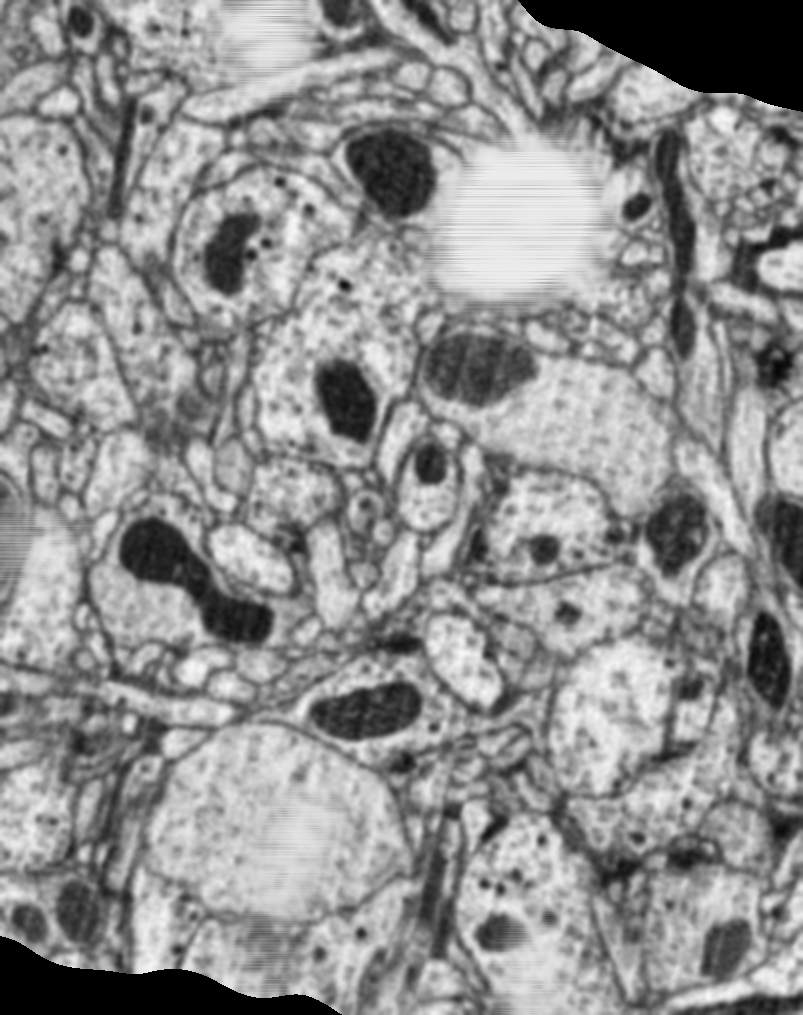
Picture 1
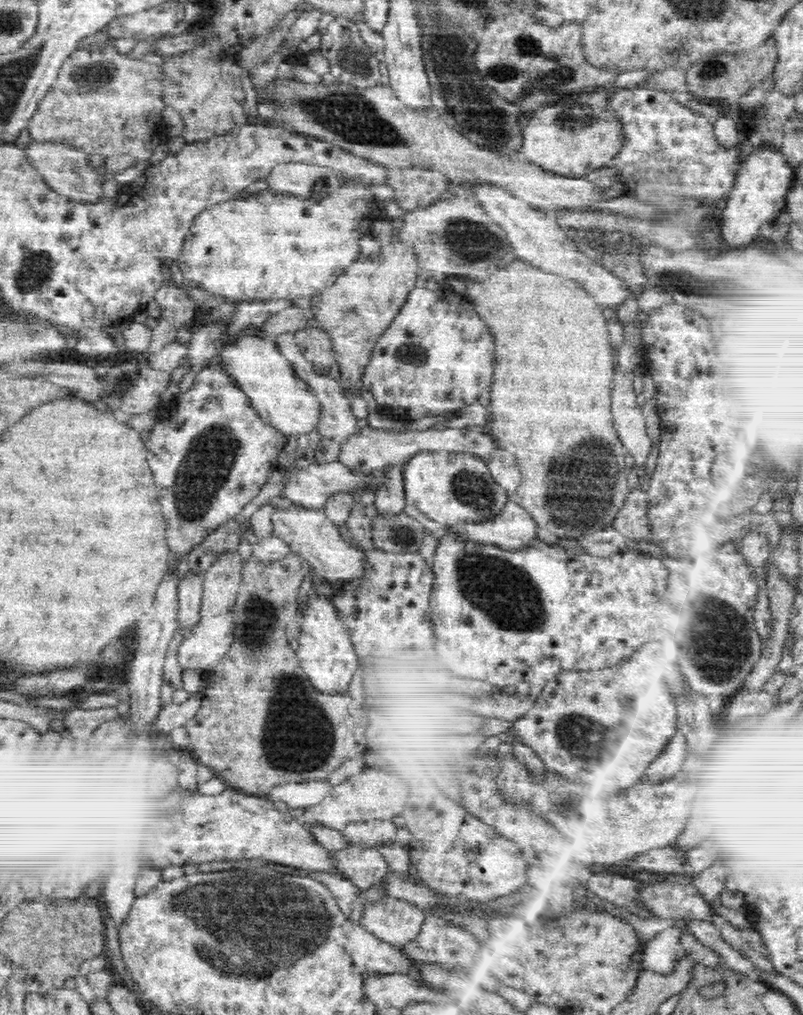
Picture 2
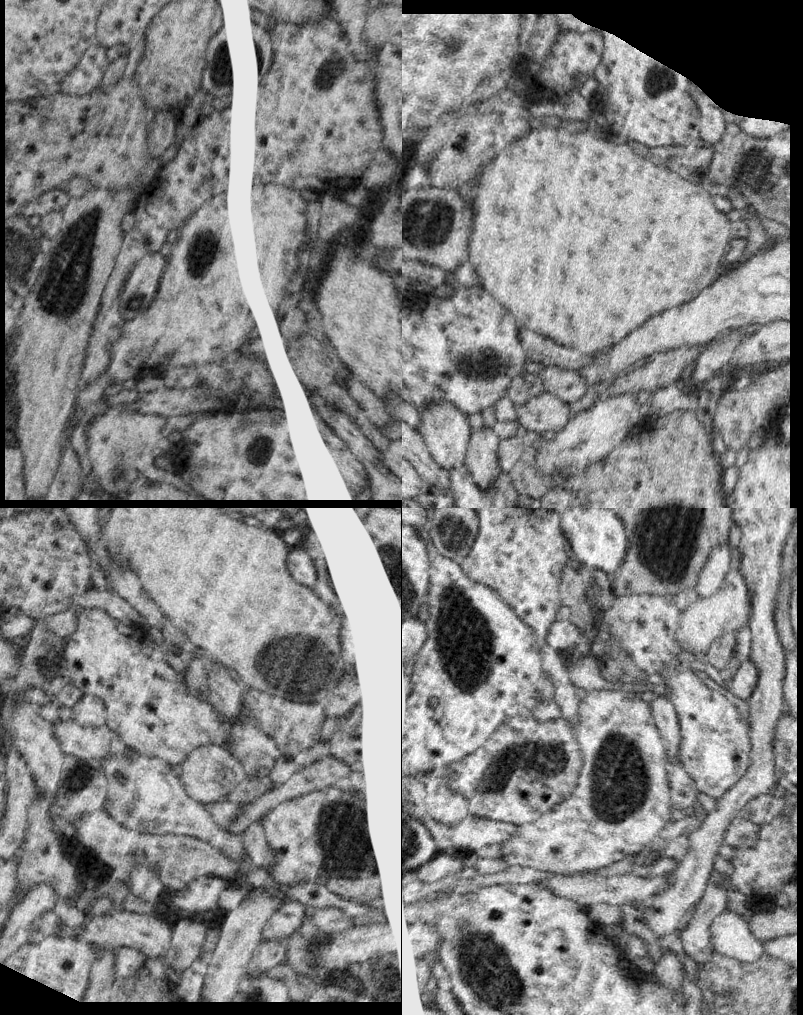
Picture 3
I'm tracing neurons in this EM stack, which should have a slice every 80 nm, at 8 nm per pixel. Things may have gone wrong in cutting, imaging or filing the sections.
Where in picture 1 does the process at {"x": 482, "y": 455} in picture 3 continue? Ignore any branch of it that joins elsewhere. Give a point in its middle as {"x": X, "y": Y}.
{"x": 335, "y": 599}

